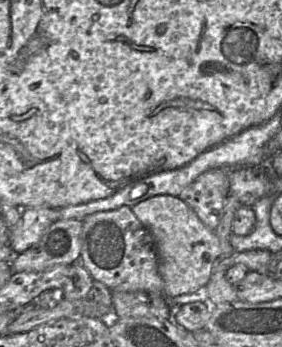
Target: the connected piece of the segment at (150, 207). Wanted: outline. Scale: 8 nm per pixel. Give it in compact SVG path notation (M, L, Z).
M156 195L131 207L138 220L151 232L158 255L158 271L167 299L200 294L210 280L221 256L221 245L214 230L210 230L179 197Z

